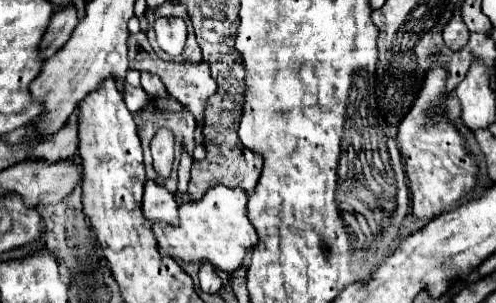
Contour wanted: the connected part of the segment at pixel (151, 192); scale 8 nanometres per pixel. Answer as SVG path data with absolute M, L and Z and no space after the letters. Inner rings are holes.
M148 181L146 187L144 187L142 213L150 223L162 221L162 223L168 223L168 225L178 225L176 197L170 191L166 191L164 187L156 185L154 181Z

